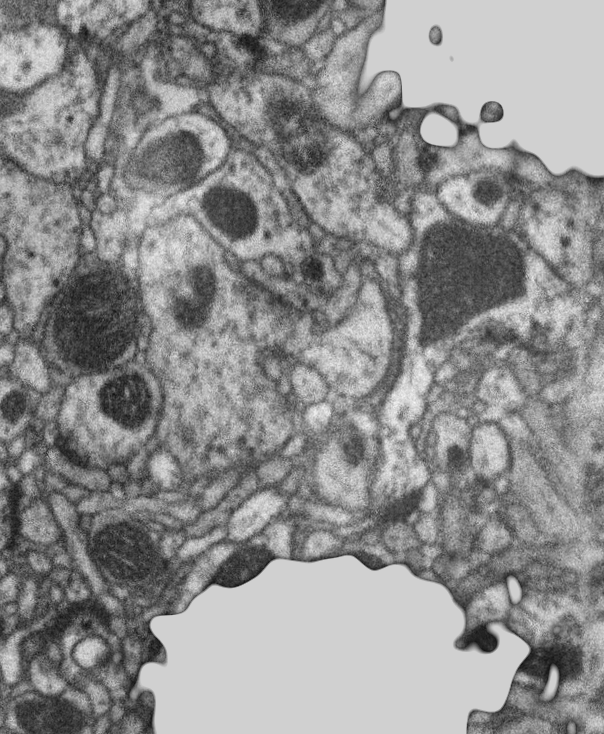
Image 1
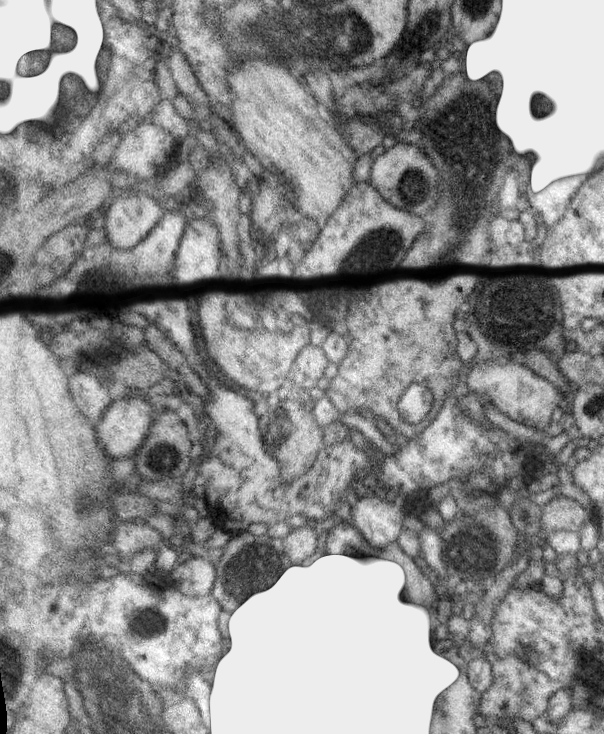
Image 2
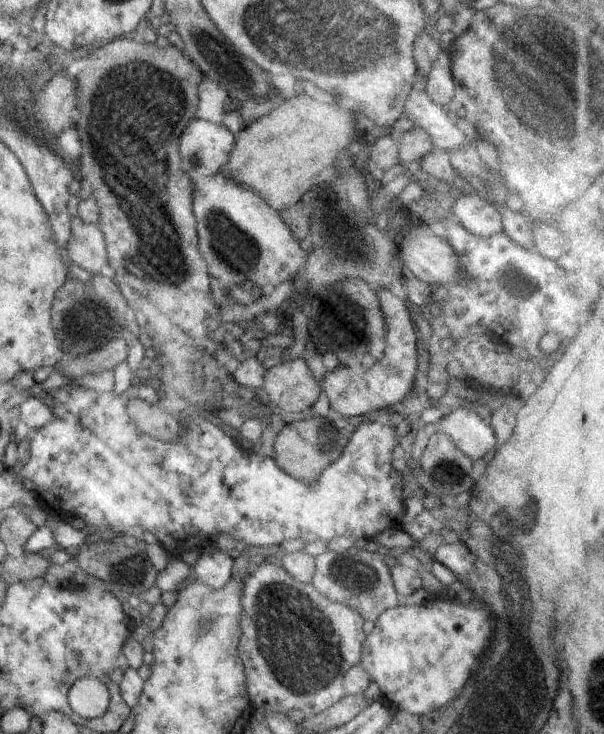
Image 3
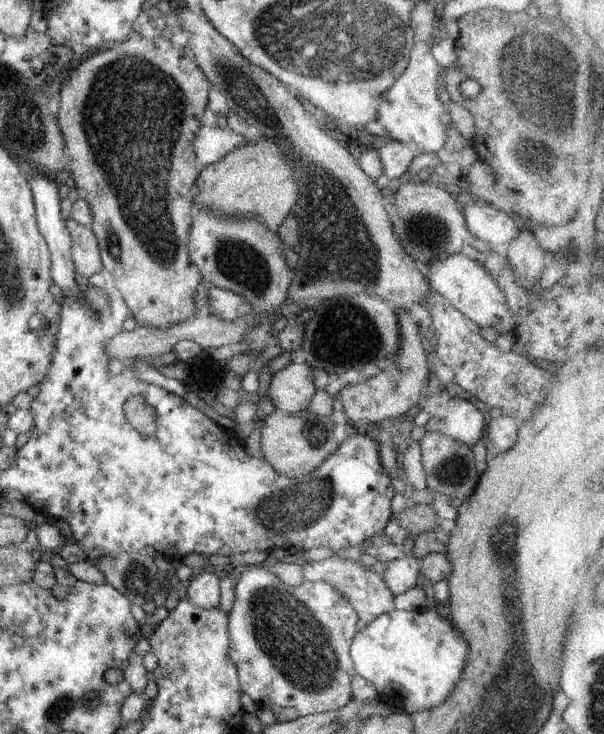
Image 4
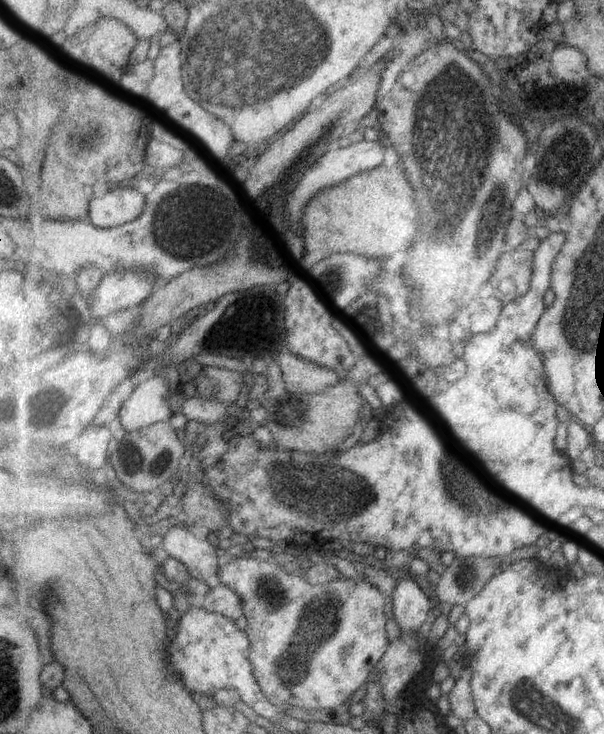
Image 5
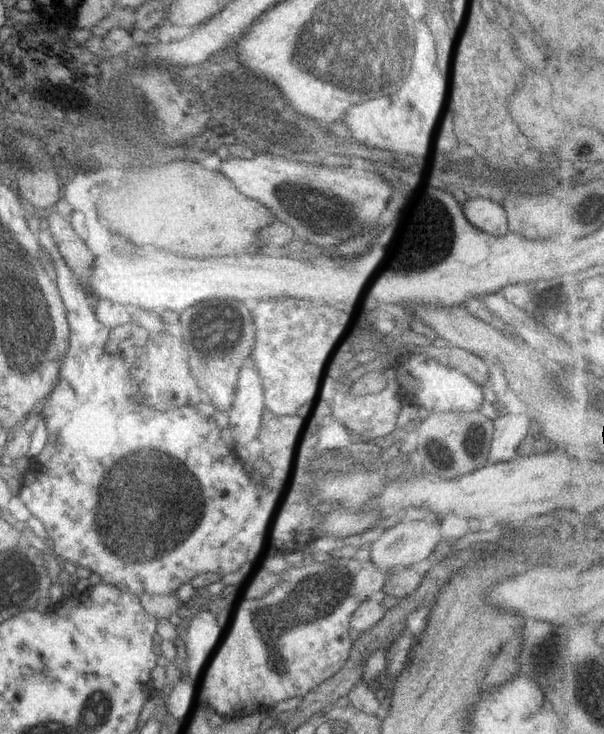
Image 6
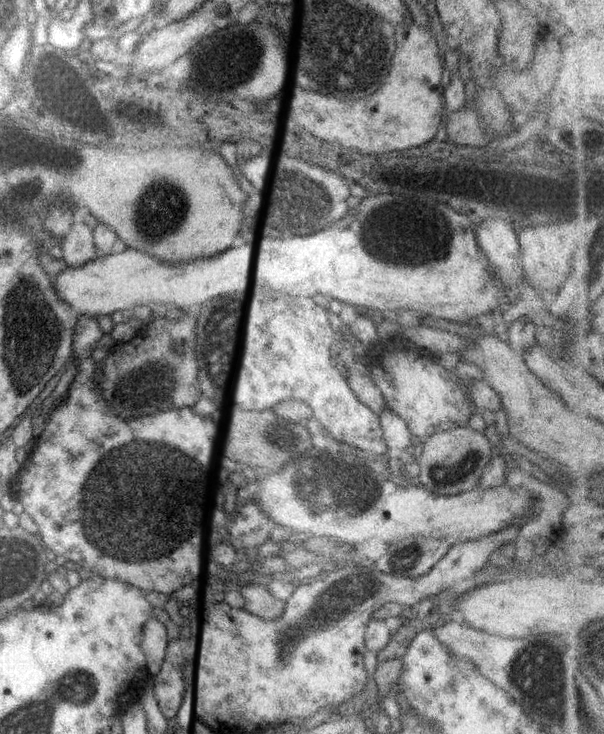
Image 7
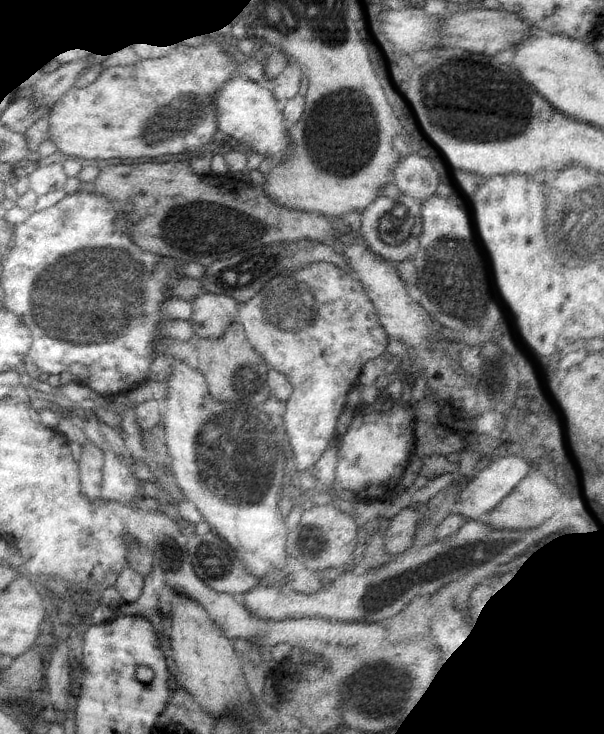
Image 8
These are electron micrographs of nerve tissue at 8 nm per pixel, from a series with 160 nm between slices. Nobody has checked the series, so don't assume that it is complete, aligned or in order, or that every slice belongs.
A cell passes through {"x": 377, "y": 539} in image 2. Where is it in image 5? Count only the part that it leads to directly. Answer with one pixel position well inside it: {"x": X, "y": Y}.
{"x": 411, "y": 607}

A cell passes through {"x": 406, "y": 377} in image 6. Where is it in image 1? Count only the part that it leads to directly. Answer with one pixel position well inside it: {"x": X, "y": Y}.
{"x": 489, "y": 450}

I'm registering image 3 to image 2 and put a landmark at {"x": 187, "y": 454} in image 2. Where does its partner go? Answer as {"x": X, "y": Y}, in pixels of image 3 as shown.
{"x": 430, "y": 463}

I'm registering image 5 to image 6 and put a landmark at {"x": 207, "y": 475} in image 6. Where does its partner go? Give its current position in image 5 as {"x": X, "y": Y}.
{"x": 426, "y": 438}

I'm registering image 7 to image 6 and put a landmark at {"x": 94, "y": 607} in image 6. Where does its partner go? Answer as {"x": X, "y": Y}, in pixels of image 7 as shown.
{"x": 84, "y": 595}

